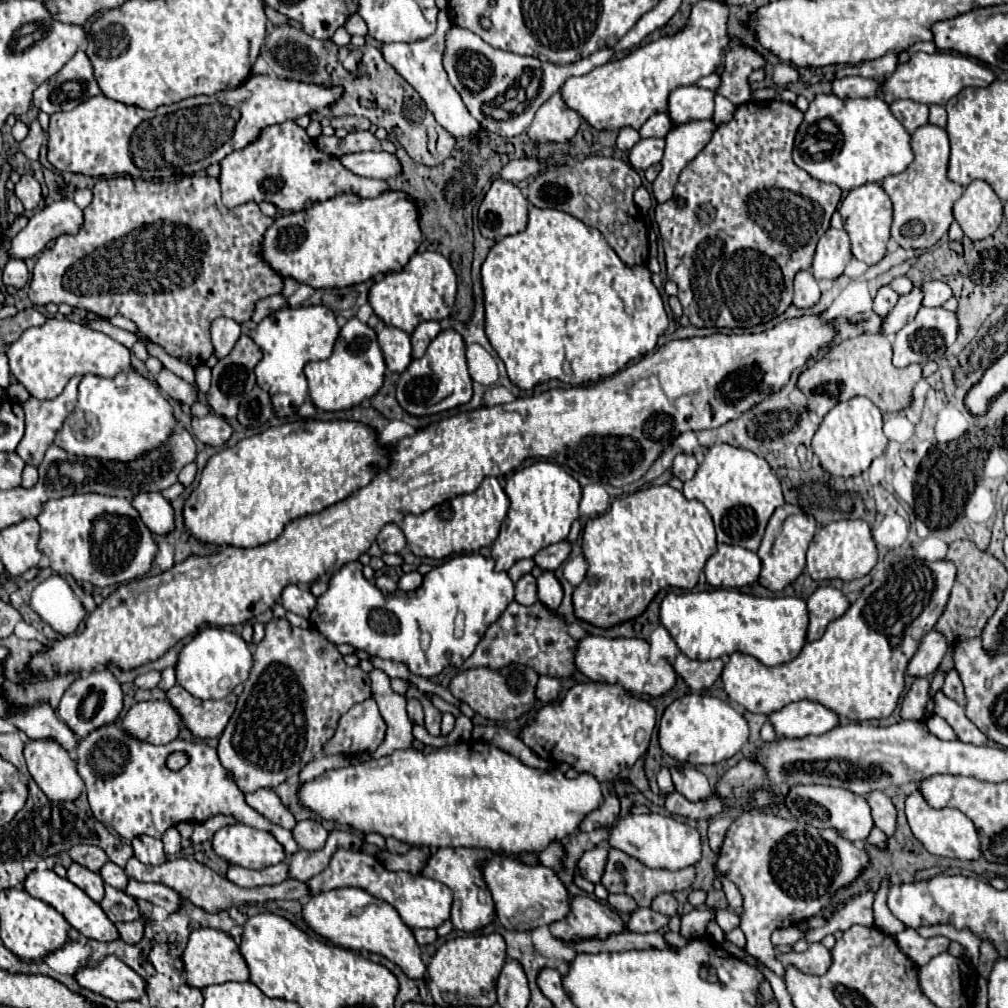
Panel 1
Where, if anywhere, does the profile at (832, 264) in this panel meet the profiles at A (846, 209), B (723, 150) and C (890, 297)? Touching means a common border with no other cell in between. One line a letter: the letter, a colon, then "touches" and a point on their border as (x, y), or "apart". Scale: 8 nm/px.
A: touches (849, 241)
B: touches (816, 245)
C: apart

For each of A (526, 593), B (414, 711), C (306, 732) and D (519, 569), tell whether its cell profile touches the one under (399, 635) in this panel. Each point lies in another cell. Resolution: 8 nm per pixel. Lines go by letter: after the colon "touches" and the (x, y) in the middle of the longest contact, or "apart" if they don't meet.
A: touches (514, 591)
B: apart
C: touches (323, 636)
D: touches (509, 577)

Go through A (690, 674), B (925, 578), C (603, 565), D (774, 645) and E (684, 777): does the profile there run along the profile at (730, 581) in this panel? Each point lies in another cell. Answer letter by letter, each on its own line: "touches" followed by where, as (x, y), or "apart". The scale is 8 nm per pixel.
A: apart
B: apart
C: touches (707, 559)
D: touches (724, 588)
E: apart

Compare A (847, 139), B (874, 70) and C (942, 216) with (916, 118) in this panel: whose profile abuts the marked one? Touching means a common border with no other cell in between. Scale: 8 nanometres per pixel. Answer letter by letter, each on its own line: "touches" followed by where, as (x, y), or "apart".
A: touches (899, 120)
B: apart
C: touches (919, 127)

